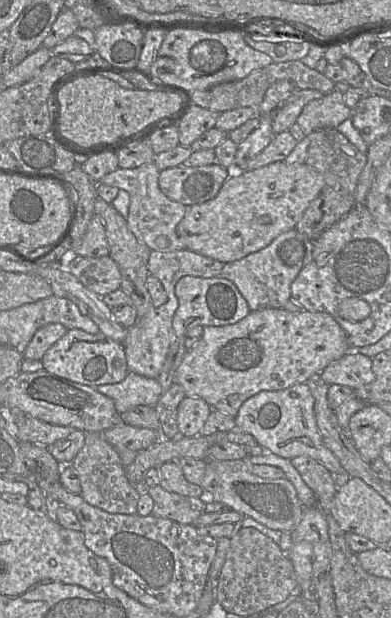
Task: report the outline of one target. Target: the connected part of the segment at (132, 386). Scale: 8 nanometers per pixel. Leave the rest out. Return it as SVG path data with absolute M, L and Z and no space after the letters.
M130 371L119 383L99 385L95 388L114 401L120 415L138 405L155 406L163 395L157 379L147 378Z

